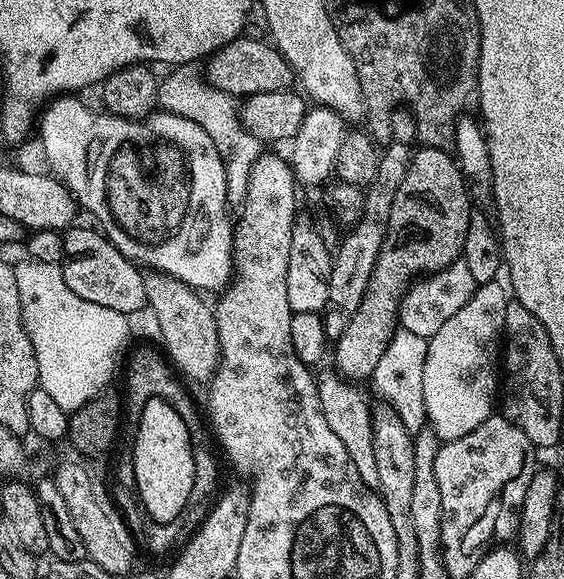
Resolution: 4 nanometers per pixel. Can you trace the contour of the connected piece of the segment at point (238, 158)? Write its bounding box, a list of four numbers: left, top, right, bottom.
[158,64,263,199]

